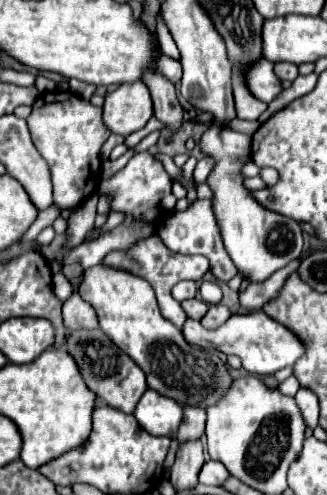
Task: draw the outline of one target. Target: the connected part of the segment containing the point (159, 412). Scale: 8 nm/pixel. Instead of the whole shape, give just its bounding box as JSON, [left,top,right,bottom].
[134,390,182,436]

